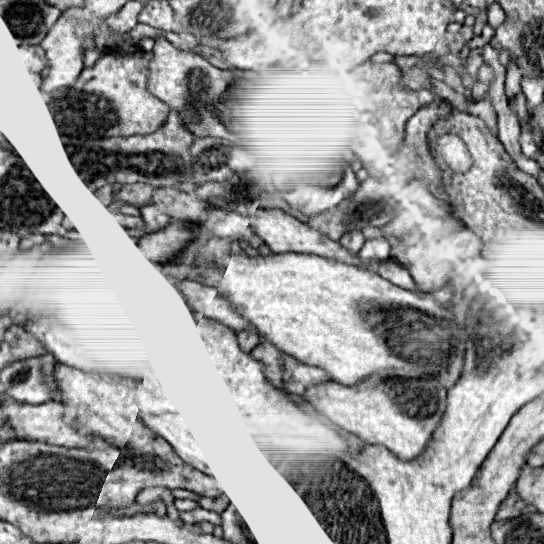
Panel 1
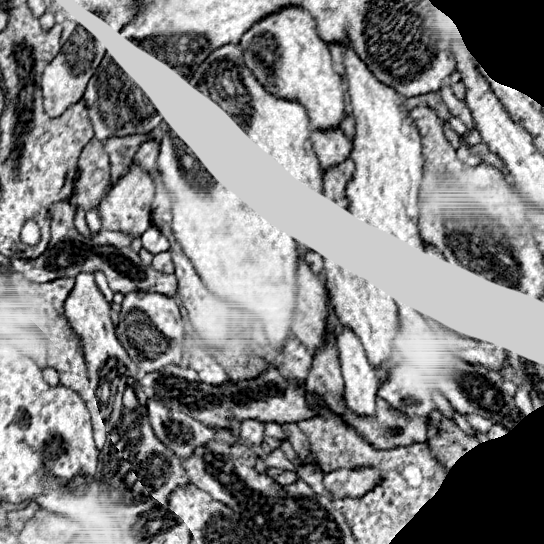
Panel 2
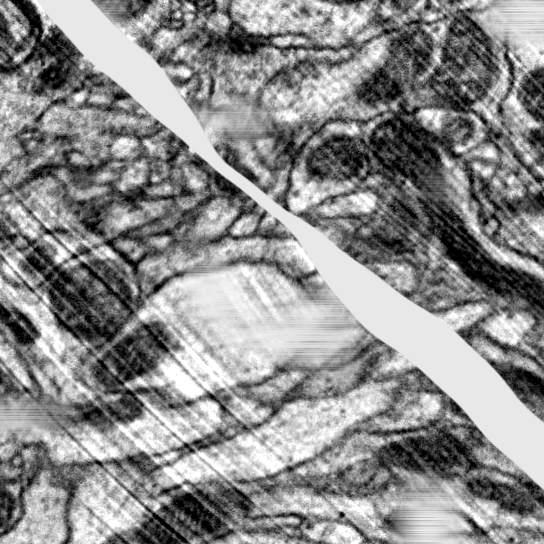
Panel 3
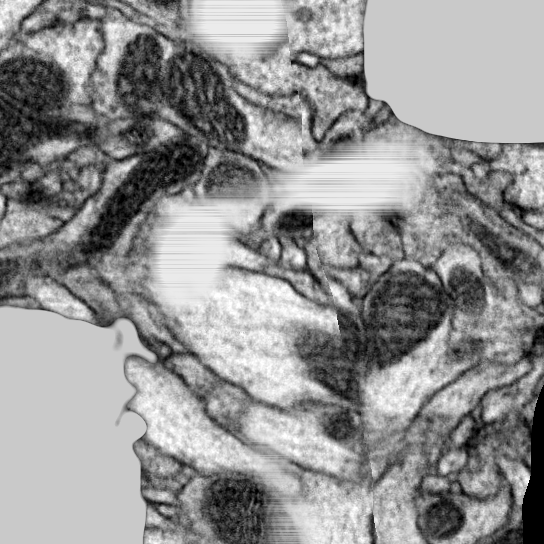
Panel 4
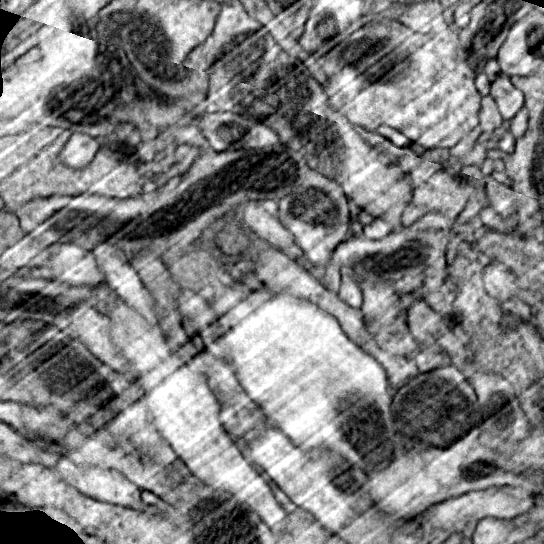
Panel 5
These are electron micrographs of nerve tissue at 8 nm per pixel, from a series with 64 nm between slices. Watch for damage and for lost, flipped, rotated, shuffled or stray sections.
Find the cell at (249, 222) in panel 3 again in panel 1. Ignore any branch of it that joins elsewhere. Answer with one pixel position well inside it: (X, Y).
(375, 251)

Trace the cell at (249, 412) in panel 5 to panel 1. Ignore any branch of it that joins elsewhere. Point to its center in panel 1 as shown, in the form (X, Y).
(298, 376)

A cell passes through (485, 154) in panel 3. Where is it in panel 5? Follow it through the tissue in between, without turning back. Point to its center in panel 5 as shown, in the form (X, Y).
(188, 135)

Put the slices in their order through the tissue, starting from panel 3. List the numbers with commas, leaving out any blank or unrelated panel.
3, 5, 4, 2, 1

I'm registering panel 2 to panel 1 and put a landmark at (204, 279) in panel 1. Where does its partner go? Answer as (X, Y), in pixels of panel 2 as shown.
(267, 354)

